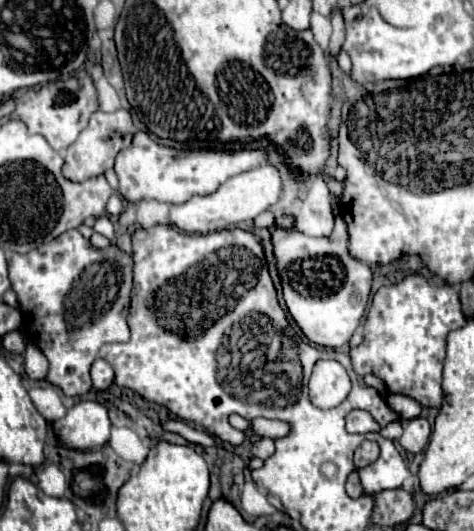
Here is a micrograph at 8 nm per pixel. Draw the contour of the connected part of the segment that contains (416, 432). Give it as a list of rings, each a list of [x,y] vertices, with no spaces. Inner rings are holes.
[[[414,418],[406,422],[404,434],[398,438],[400,446],[412,454],[422,452],[428,446],[428,440],[430,440],[430,424],[426,418]]]

